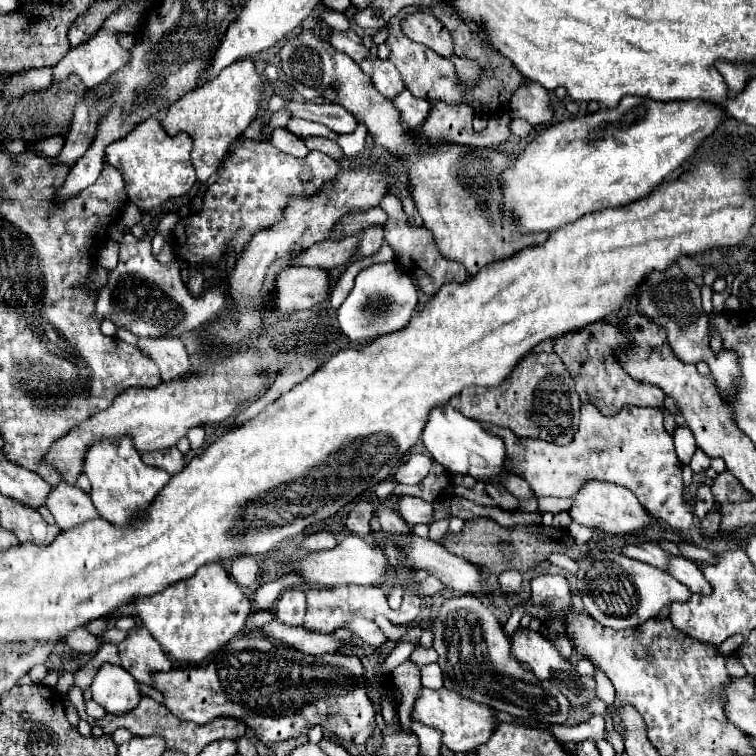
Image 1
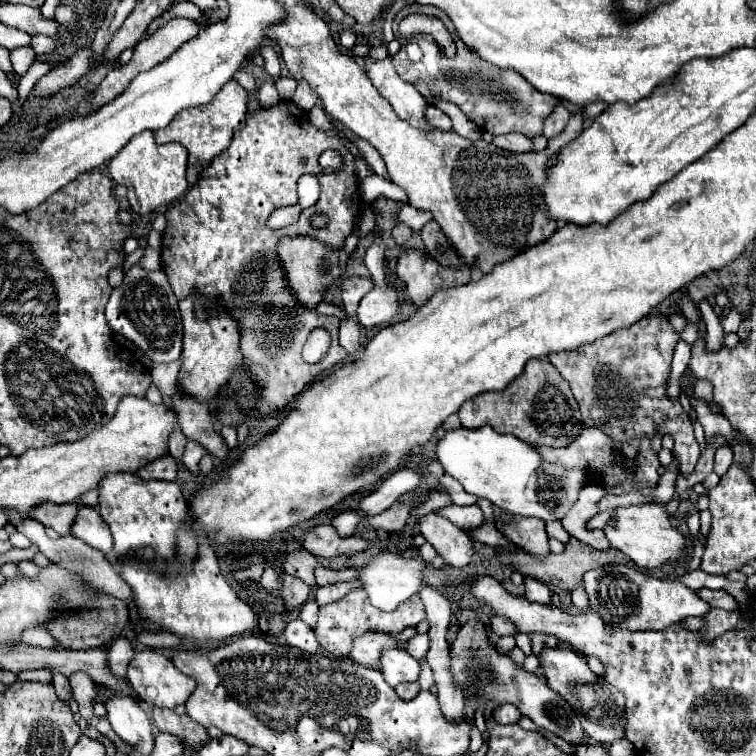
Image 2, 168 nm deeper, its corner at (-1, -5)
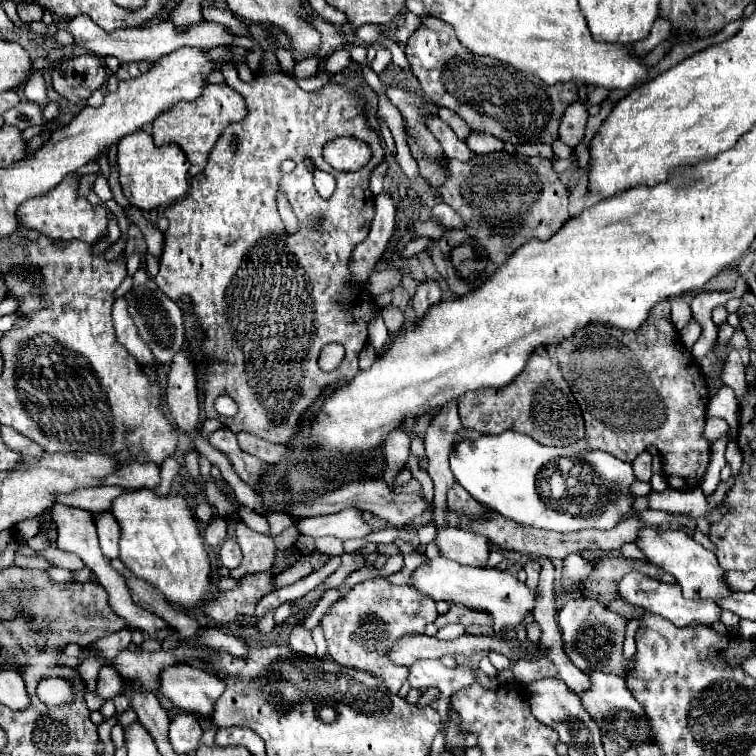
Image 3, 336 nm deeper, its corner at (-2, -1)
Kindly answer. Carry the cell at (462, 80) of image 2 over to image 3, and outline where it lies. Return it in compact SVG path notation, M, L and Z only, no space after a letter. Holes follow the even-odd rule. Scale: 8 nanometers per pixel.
M422 17L422 27L416 29L416 33L406 43L406 59L412 67L412 73L418 77L424 93L436 107L446 107L454 113L458 113L474 131L478 133L490 133L506 143L512 145L524 145L524 143L554 143L558 139L558 125L566 111L566 107L574 101L578 101L578 83L566 81L556 85L540 85L540 79L528 73L520 73L514 67L508 67L496 59L490 57L478 57L464 49L464 45L456 39L456 33L448 23L440 23L436 17Z

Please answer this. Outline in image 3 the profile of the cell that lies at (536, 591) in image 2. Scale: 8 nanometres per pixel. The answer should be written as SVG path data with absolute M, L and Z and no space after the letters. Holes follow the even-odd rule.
M528 561L528 563L524 565L524 571L528 573L528 579L526 579L528 587L538 587L538 575L540 575L540 563L538 563L538 561Z

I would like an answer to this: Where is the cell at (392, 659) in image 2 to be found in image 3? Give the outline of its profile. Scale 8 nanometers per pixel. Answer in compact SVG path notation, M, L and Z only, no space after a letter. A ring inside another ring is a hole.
M420 659L410 667L410 685L412 687L436 687L440 691L440 699L436 701L436 711L442 719L442 731L446 729L446 713L450 697L476 683L476 671L466 665L458 665L454 669L444 667L438 659Z

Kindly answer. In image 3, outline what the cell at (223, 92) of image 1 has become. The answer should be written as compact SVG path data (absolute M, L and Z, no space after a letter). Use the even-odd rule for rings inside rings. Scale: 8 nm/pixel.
M208 83L204 85L204 91L196 101L182 101L182 103L172 105L168 111L162 111L158 119L154 119L152 123L152 137L156 145L166 145L166 143L180 145L188 161L192 163L190 167L192 175L196 175L206 167L208 155L214 143L218 141L220 133L224 131L224 127L228 127L234 121L244 119L244 115L246 115L246 103L240 93L236 93L224 83L222 85Z

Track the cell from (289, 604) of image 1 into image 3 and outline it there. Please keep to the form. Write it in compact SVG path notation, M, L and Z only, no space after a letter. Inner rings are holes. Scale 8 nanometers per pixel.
M296 625L296 627L292 629L290 647L292 647L296 653L300 653L300 655L314 655L314 653L316 653L314 639L312 639L310 631L304 629L302 625Z

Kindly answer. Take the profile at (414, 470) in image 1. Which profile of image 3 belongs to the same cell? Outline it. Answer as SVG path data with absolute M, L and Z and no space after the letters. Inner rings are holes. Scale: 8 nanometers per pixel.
M354 507L344 509L340 513L334 513L334 515L320 515L320 517L300 519L296 523L296 529L300 531L300 535L306 533L314 539L324 537L324 535L332 535L332 537L338 537L340 541L366 537L372 531L370 525L362 519L362 511L354 509Z

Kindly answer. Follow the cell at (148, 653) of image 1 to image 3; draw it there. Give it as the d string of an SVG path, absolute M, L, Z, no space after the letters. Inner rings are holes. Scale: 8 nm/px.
M182 663L160 673L158 695L166 695L182 711L208 719L212 717L214 703L224 693L224 689L224 681L216 675Z

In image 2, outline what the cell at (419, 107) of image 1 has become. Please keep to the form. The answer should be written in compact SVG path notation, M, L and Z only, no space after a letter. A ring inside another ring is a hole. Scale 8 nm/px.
M433 105L427 107L425 119L427 119L427 123L431 123L431 125L433 125L435 129L439 129L439 131L451 131L451 119L449 119L441 109L437 109L437 107L433 107Z

